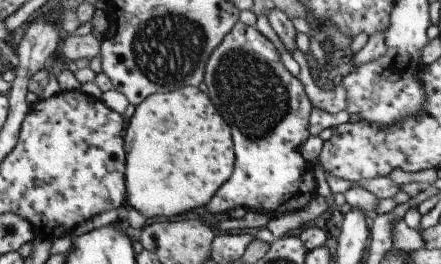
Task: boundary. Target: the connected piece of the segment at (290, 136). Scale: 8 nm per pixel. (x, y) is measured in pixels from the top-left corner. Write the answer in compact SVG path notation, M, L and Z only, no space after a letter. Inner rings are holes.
M236 22L224 40L212 50L203 70L206 96L230 130L233 150L236 153L232 174L228 176L214 196L204 206L207 214L228 213L234 208L262 212L268 220L294 214L302 210L317 195L313 166L298 151L308 138L308 118L311 105L302 84L284 68L274 44L266 40L254 27Z

